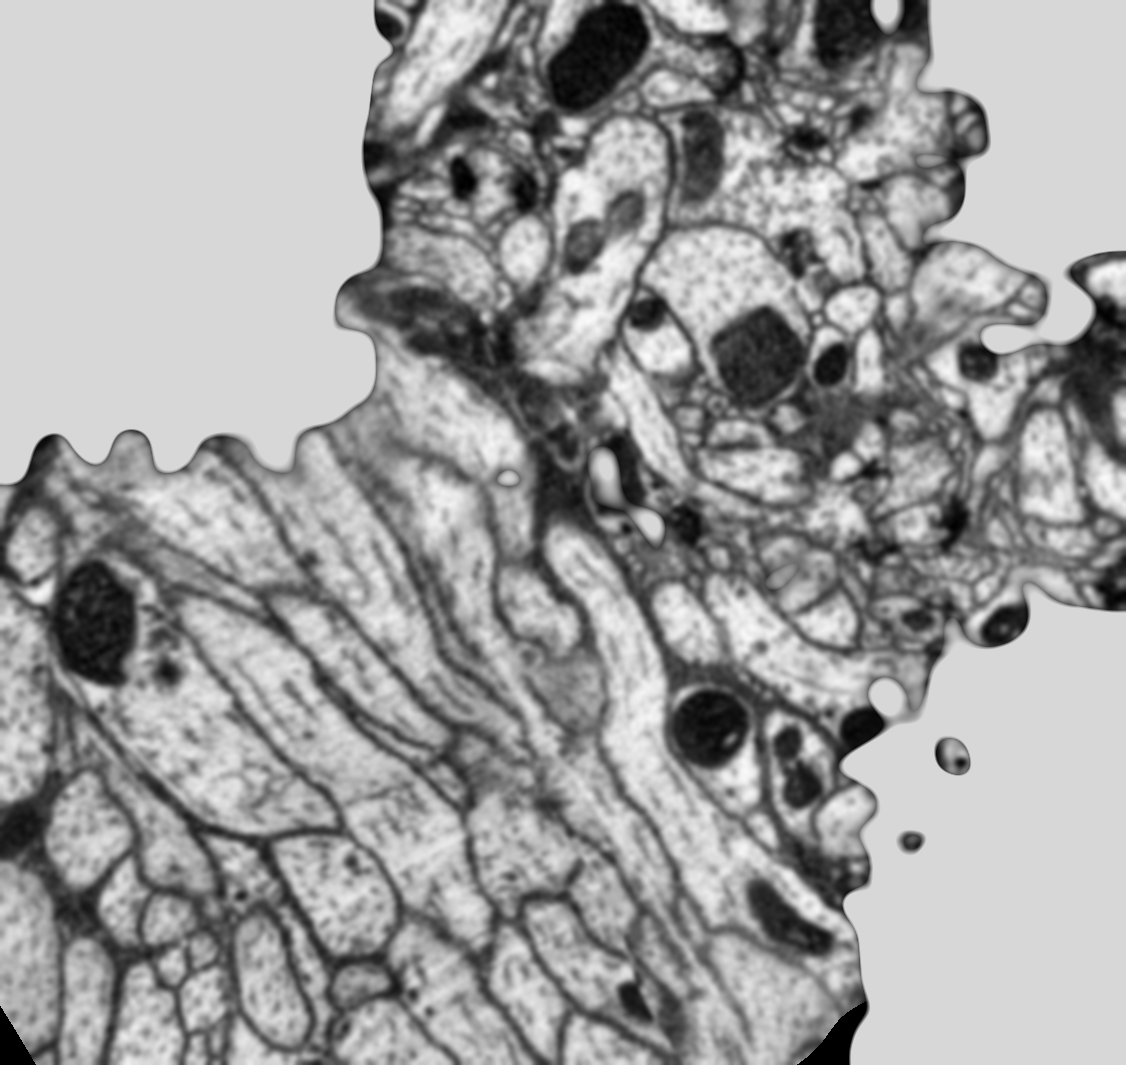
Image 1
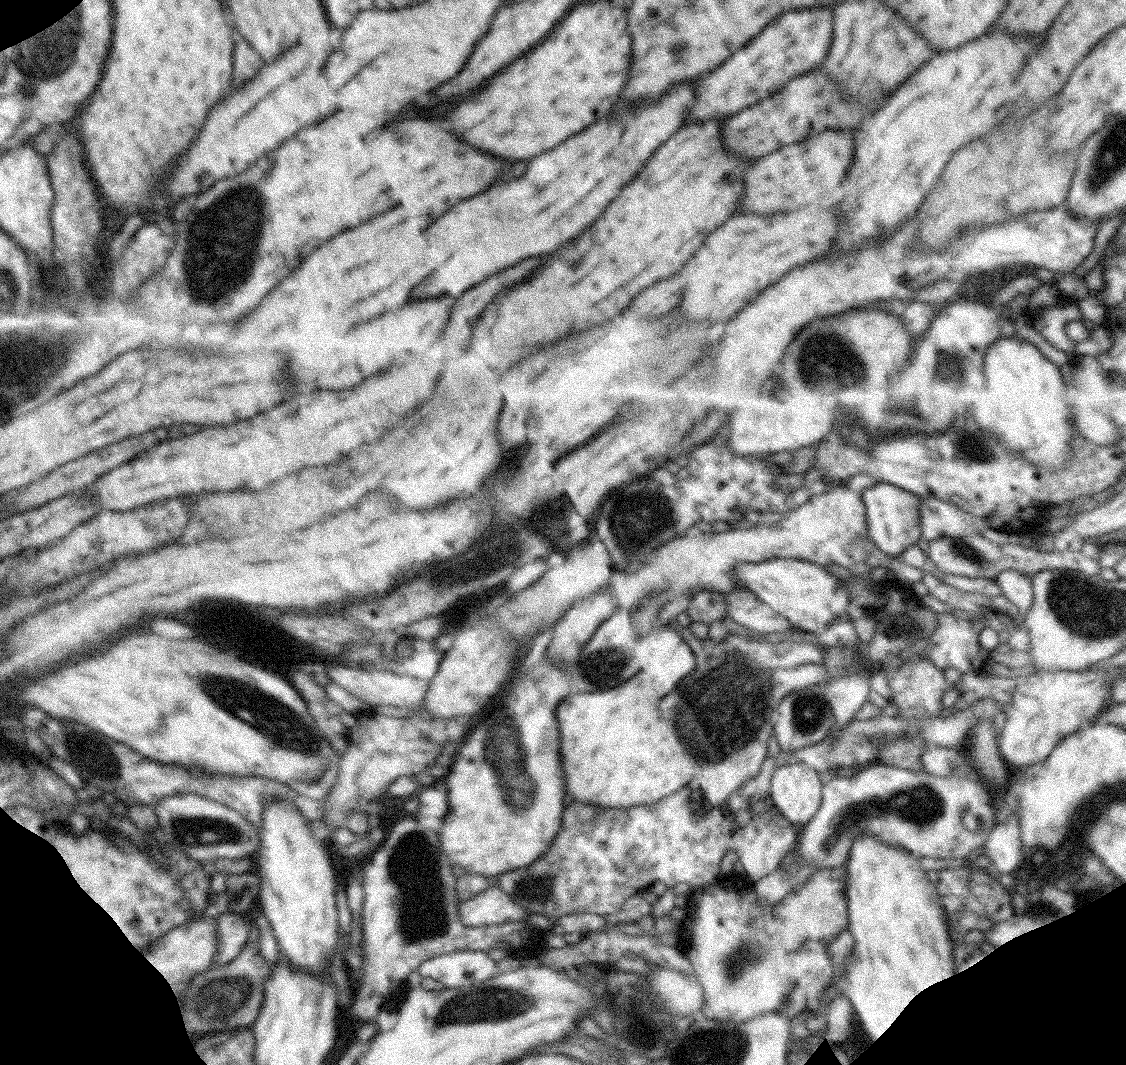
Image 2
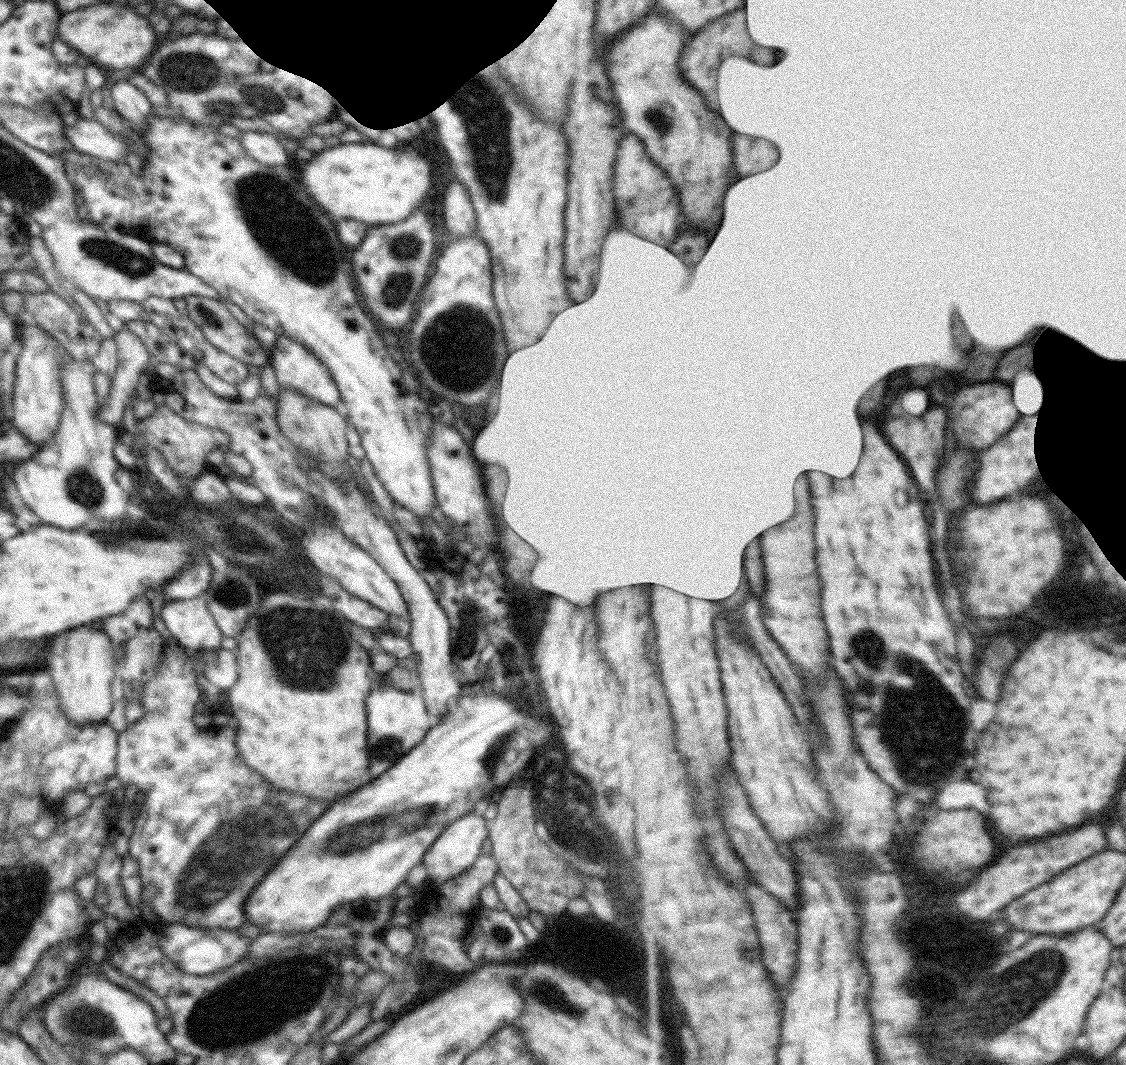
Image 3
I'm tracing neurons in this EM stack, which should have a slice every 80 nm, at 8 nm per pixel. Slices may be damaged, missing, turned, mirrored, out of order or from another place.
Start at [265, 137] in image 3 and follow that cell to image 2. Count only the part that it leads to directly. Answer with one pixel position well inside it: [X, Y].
[1097, 428]

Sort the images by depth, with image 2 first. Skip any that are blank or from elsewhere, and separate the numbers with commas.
2, 1, 3

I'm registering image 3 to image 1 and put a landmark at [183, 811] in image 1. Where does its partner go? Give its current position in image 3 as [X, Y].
[924, 510]

